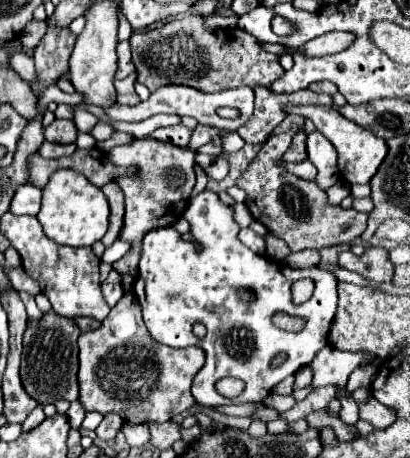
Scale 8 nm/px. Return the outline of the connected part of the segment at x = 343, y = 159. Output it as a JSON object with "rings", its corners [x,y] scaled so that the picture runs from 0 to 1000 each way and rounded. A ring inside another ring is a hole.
{"rings":[[[715,231],[705,236],[705,249],[729,249],[739,258],[754,258],[768,279],[817,319],[827,336],[827,380],[841,397],[851,402],[900,402],[900,393],[915,384],[920,367],[929,362],[939,336],[944,336],[944,314],[939,306],[920,301],[910,288],[871,275],[866,266],[837,258],[822,240],[798,236],[798,231]]]}

